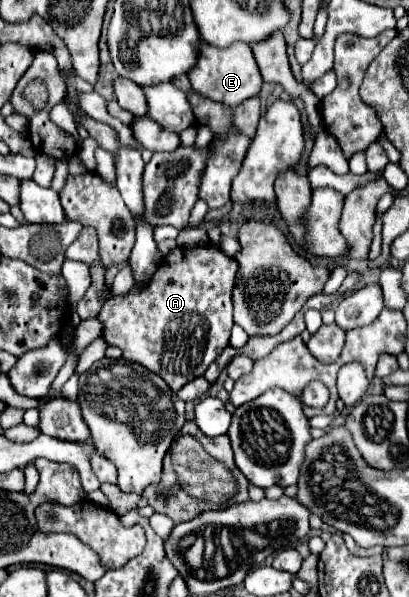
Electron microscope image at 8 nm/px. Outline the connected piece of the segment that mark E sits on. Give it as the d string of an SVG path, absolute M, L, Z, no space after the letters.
M240 42L232 44L226 50L214 48L210 44L202 44L198 64L190 70L188 78L192 82L194 92L198 92L200 96L210 98L214 102L220 102L222 106L230 106L230 108L242 104L248 98L258 96L262 90L262 76L260 76L258 64L254 60L252 48L246 44L240 44Z

